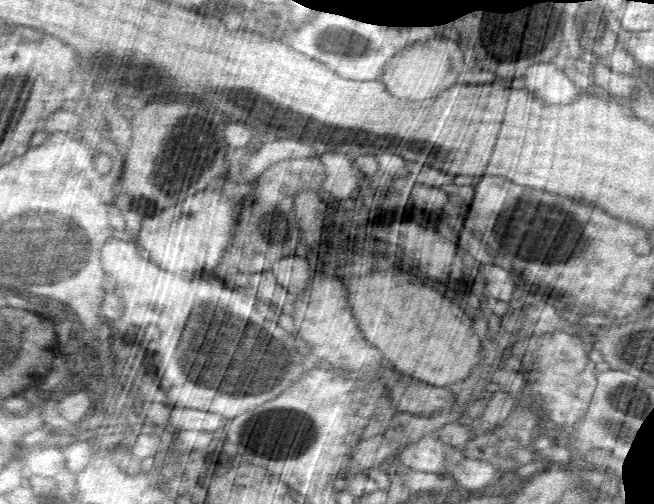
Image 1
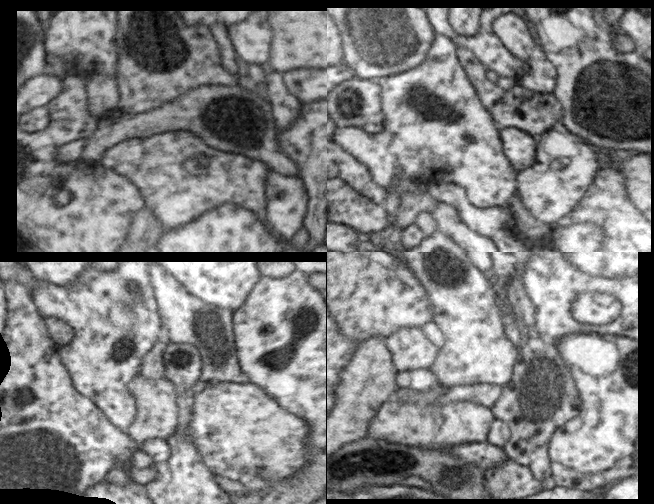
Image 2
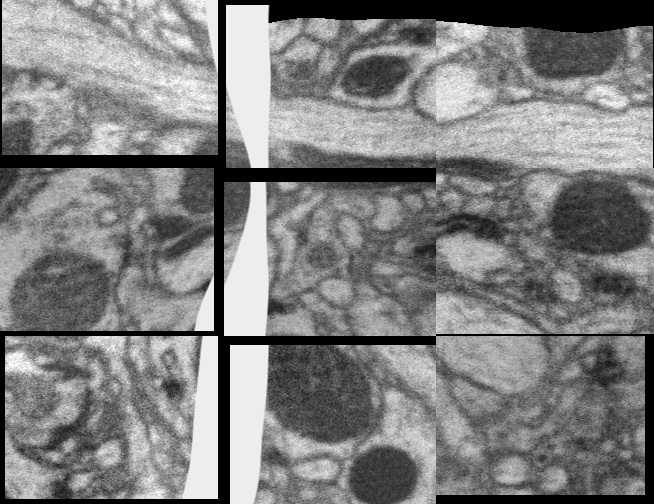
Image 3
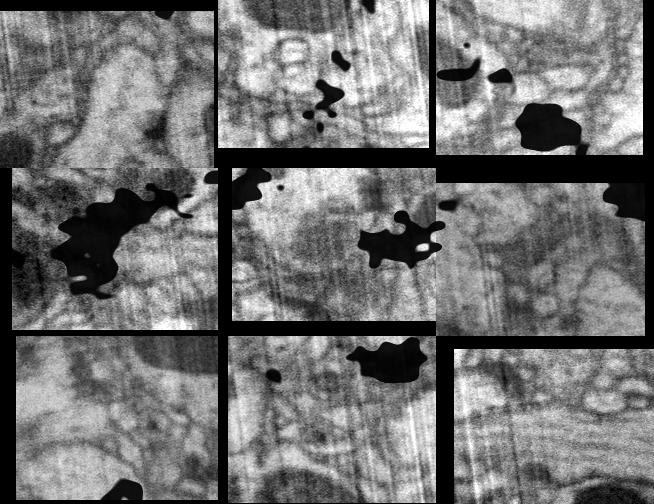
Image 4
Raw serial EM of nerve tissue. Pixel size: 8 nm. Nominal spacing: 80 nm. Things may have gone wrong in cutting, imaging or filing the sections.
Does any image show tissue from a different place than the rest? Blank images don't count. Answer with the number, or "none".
2

